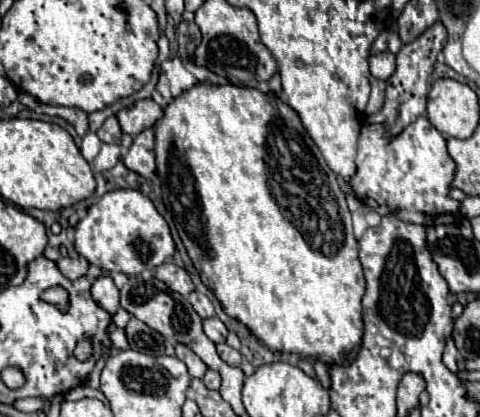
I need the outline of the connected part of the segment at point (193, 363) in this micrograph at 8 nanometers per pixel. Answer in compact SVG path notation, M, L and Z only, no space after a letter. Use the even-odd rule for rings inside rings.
M177 343L175 345L175 353L177 353L177 357L187 365L187 369L189 369L189 375L191 377L197 377L197 379L201 379L203 375L205 375L205 371L207 371L207 365L187 347L187 345L181 345L181 343Z

